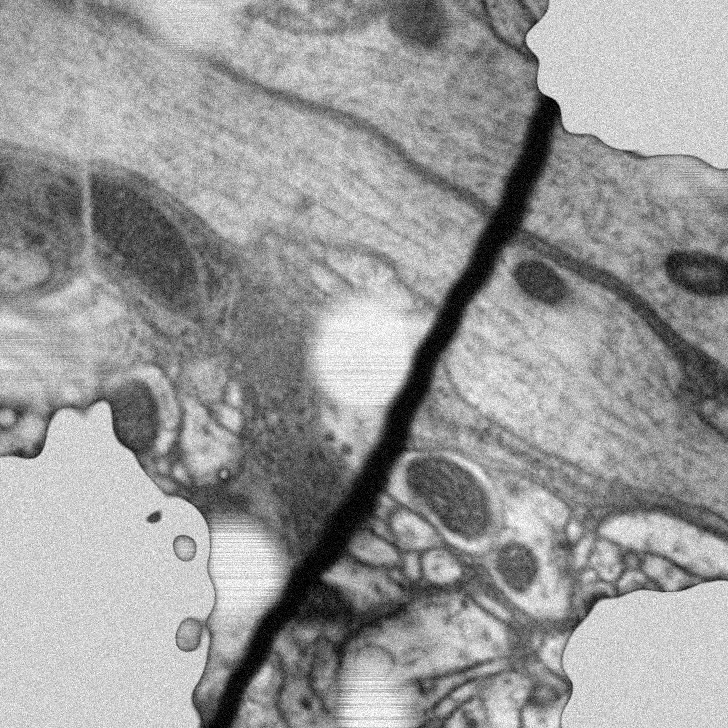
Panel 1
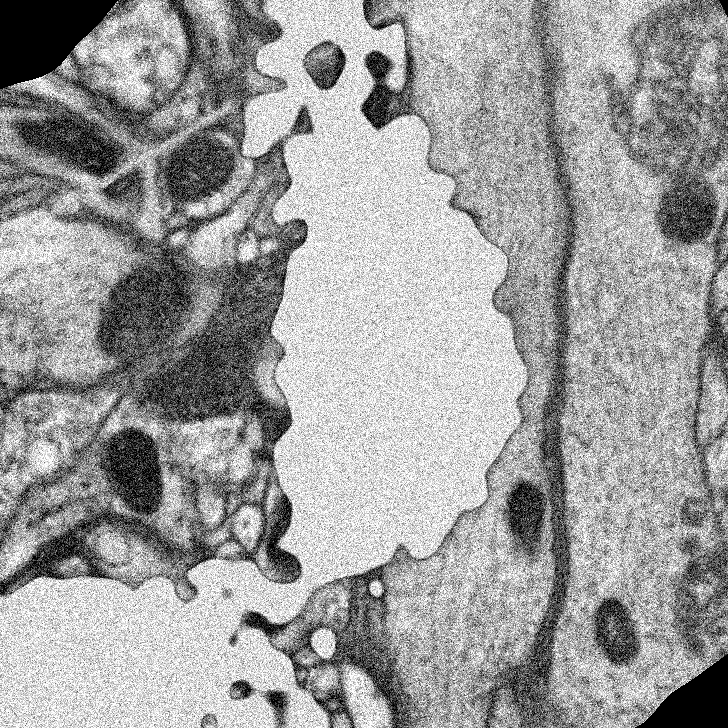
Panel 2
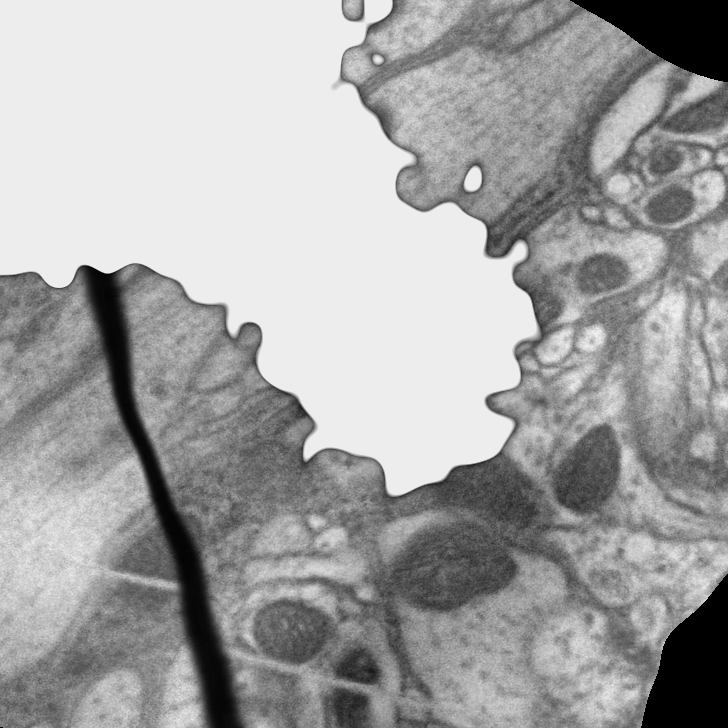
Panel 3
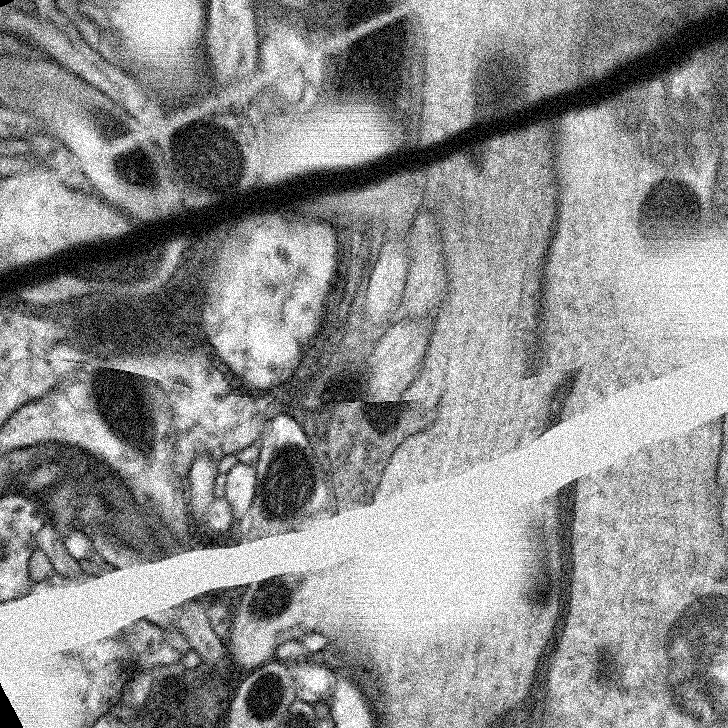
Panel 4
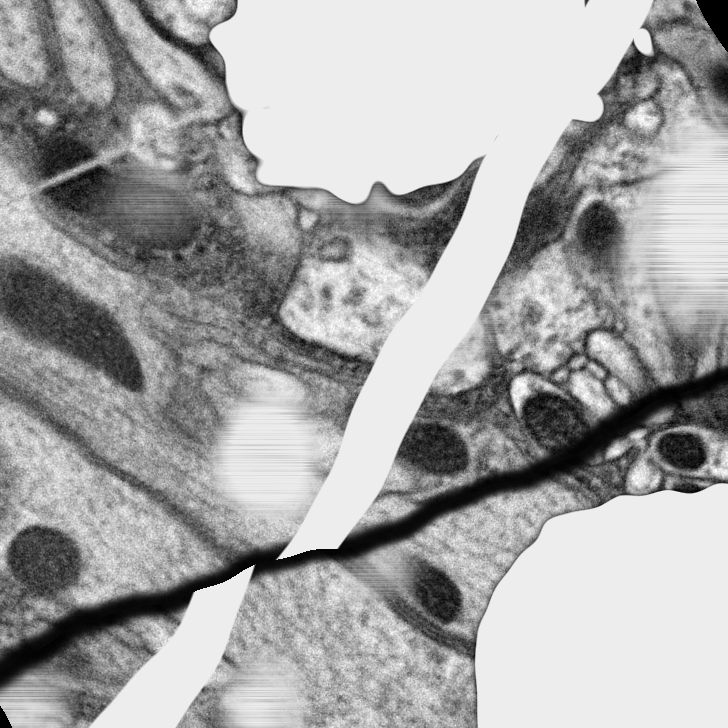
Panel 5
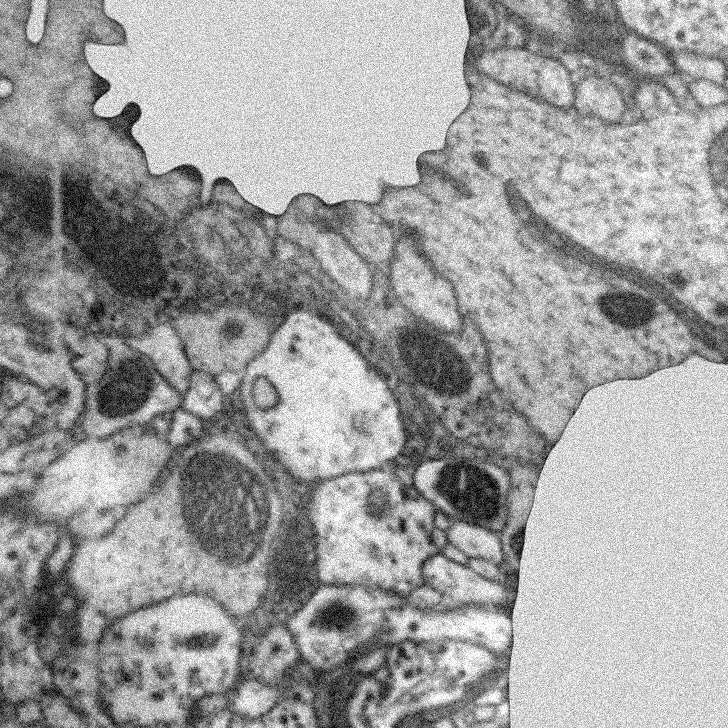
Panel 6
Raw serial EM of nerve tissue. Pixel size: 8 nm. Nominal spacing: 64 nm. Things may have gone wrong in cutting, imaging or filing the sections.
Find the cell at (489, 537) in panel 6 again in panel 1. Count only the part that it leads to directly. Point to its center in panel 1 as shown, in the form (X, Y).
(410, 532)

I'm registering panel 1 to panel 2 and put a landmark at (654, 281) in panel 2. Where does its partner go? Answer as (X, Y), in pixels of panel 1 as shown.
(469, 87)

